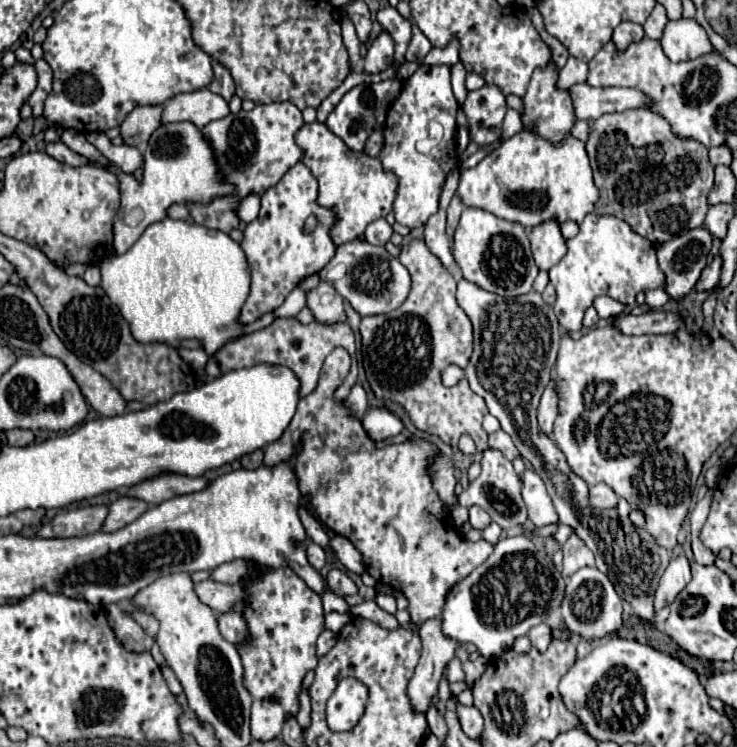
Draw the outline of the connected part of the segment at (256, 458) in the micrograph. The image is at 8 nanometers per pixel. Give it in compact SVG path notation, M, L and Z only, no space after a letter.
M254 450L254 452L250 452L250 454L244 454L242 458L240 458L240 462L242 462L242 466L244 468L258 468L260 464L262 464L262 450Z

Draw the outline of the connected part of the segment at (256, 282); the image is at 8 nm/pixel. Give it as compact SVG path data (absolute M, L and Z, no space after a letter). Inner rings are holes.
M294 164L276 186L262 194L262 208L254 222L246 224L242 250L246 252L248 266L252 272L250 296L242 308L240 322L250 324L266 312L276 310L284 298L298 286L300 280L318 274L334 256L336 246L330 238L330 228L336 224L336 214L332 208L324 208L316 202L318 182L304 164ZM314 214L318 226L312 234L304 234L304 220Z

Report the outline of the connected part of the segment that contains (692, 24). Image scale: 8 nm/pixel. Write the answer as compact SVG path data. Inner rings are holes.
M668 20L660 44L664 48L664 54L672 62L684 62L694 60L702 54L708 54L712 50L712 44L700 24L696 20Z

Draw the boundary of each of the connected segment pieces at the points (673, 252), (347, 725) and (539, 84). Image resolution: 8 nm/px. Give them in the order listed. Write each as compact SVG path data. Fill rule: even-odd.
M704 228L688 230L658 246L660 270L666 274L664 290L670 298L682 300L690 294L706 266L708 252L712 248L712 236Z
M344 678L328 700L328 726L330 730L352 730L364 714L368 690L356 678Z
M550 60L544 68L536 68L536 72L532 74L532 80L530 80L530 86L524 94L524 112L522 112L522 124L524 124L524 130L552 142L552 144L562 144L568 136L570 136L570 130L572 130L572 124L576 122L576 116L574 116L574 106L572 106L572 100L570 100L570 94L568 90L560 90L556 86L556 80L558 80L558 66Z

